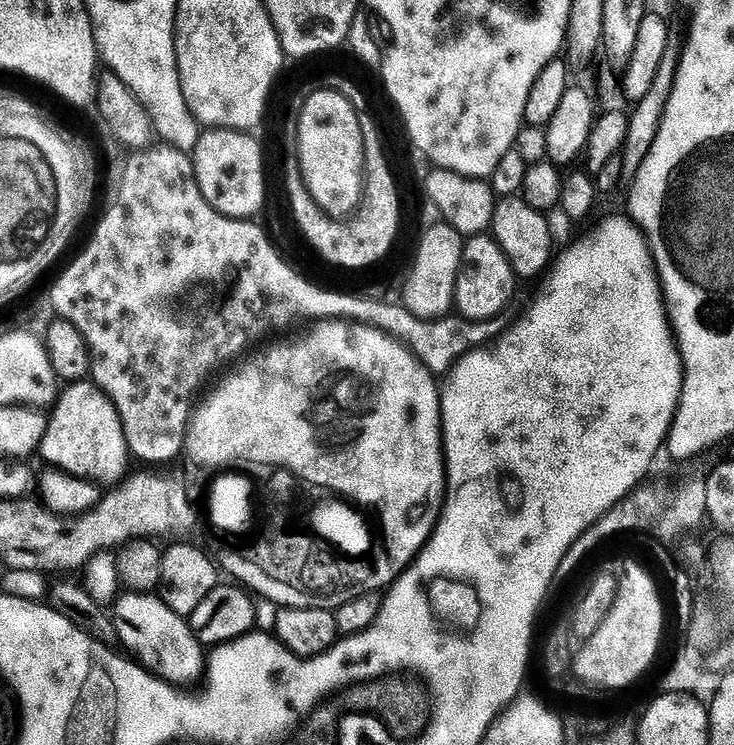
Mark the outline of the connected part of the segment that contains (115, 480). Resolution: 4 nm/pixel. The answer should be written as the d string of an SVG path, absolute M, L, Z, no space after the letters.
M72 382L59 393L56 413L51 413L39 455L49 460L53 469L78 476L82 480L116 486L129 475L130 453L122 418L112 399L92 382Z

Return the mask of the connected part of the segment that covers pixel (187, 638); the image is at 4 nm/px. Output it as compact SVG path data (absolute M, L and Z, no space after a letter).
M129 591L125 596L121 595L115 601L114 621L119 636L119 643L125 644L129 648L127 651L149 672L160 677L161 680L171 682L176 686L184 686L187 680L201 679L206 668L206 648L196 639L196 634L192 630L191 623L185 617L174 614L170 606L166 606L164 601L156 594L145 594L143 592Z

